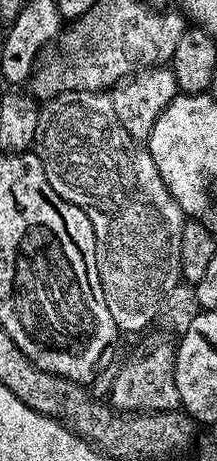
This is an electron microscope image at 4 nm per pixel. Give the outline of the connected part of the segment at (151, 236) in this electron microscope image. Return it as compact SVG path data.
M67 90L56 98L47 99L39 107L39 111L34 153L42 160L42 168L46 172L46 180L50 184L50 188L54 188L54 192L58 192L58 196L62 196L62 200L66 200L75 206L81 206L88 211L88 219L94 228L94 236L96 237L96 263L98 264L100 287L104 293L106 308L110 308L110 316L114 316L116 329L120 332L124 332L124 330L147 331L151 327L148 325L151 324L152 317L159 310L161 312L165 295L182 282L180 257L182 256L182 228L186 221L186 215L174 200L174 196L170 196L170 192L158 172L158 164L154 164L147 145L141 144L137 139L132 138L130 132L126 132L126 128L122 128L122 120L118 120L118 116L114 112L112 99L107 93L95 90Z

